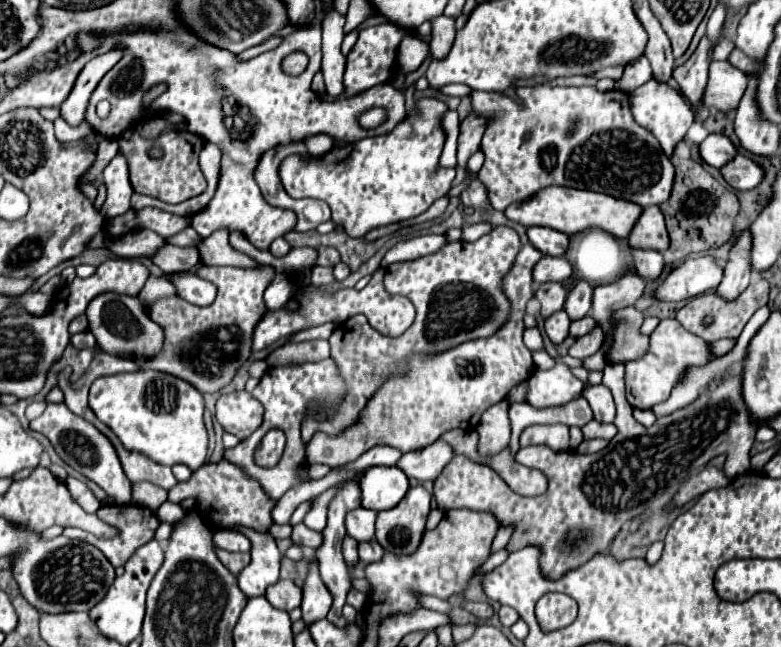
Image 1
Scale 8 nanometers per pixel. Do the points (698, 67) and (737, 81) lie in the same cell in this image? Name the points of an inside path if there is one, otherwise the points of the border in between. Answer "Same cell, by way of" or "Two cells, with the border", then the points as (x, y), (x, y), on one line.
Two cells, with the border (701, 107), (702, 96), (704, 95), (704, 88), (706, 87), (708, 81), (710, 62)

